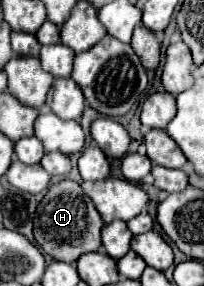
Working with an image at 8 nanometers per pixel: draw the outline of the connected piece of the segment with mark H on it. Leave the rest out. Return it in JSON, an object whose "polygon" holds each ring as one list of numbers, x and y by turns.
{"polygon":[[69,178,53,184,49,192,37,206,35,212,35,242,51,258,73,264,85,252,97,252,101,248,101,228,103,220,95,210,91,198,81,190,81,186]]}

